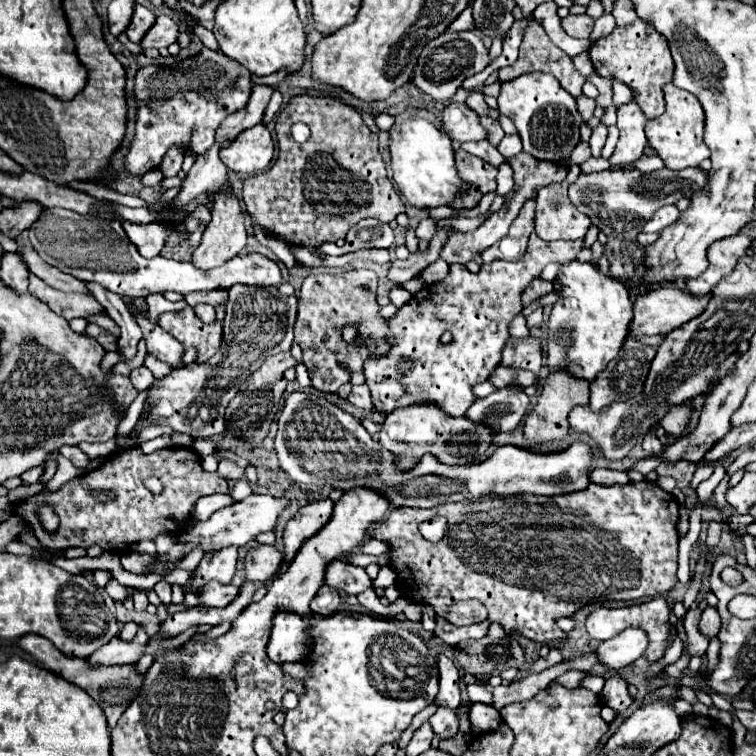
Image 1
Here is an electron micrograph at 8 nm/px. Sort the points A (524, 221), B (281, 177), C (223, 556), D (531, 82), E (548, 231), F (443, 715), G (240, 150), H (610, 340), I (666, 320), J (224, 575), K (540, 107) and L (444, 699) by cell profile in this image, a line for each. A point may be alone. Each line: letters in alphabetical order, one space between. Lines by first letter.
A
B
C J
D K
E
F
G
H
I
L

